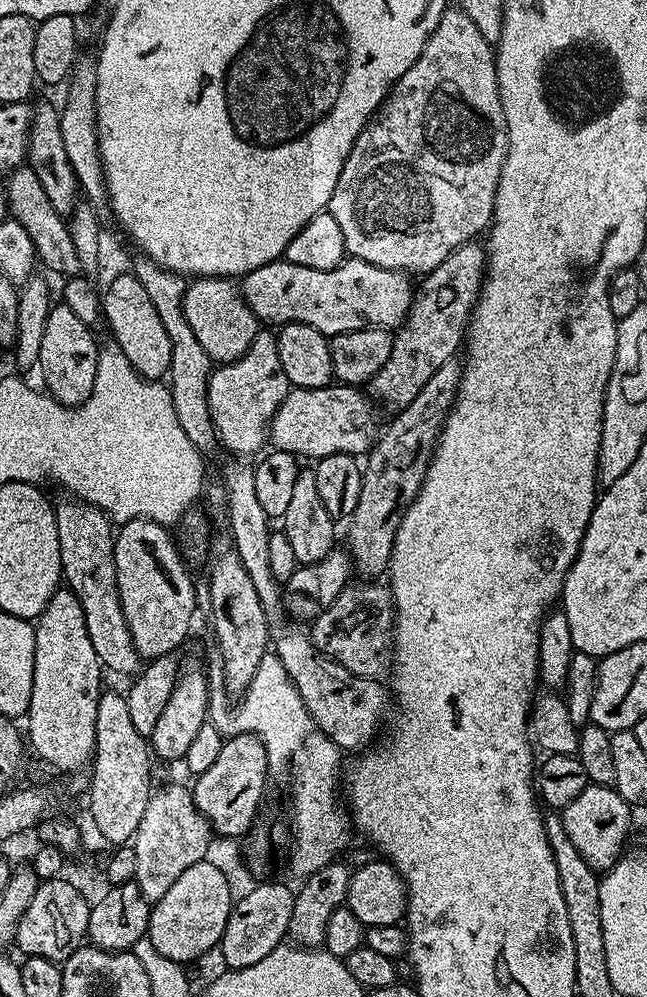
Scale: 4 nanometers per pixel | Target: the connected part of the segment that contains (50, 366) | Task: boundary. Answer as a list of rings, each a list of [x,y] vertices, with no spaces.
[[[57,303],[49,310],[42,344],[38,372],[44,375],[43,387],[48,395],[67,408],[77,408],[94,390],[94,374],[98,374],[98,340],[92,337],[93,329],[70,306]]]

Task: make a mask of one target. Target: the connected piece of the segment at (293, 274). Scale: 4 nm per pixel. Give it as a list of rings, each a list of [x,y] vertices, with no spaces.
[[[283,258],[270,262],[266,266],[258,266],[258,270],[250,270],[239,281],[240,293],[244,296],[246,306],[260,321],[261,325],[283,326],[285,324],[309,324],[326,337],[334,337],[343,332],[353,332],[363,328],[387,328],[395,330],[403,324],[408,316],[414,295],[414,284],[403,272],[386,270],[382,266],[374,266],[370,262],[362,262],[355,258],[345,259],[334,270],[310,270],[310,266],[298,266]]]

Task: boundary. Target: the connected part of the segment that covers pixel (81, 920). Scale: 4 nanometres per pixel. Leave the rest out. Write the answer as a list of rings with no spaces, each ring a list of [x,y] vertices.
[[[59,878],[41,882],[26,914],[22,914],[22,922],[18,922],[15,947],[21,948],[24,956],[50,958],[57,962],[68,960],[70,954],[74,954],[85,943],[89,907],[86,898],[69,882]]]

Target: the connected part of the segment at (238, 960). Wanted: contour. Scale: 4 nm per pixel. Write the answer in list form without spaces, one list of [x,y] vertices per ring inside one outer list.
[[[256,884],[241,900],[239,897],[232,905],[232,913],[218,945],[218,953],[224,959],[223,967],[231,970],[254,966],[254,962],[262,962],[270,950],[285,943],[295,901],[295,891],[284,884]]]

